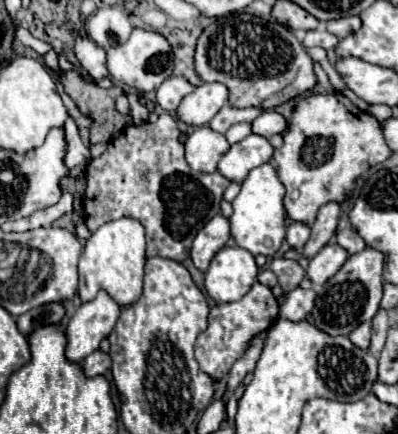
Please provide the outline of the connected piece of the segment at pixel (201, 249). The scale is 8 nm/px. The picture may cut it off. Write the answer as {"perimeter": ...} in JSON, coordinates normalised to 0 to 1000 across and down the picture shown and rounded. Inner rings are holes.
{"perimeter":[[[543,495],[538,505],[528,505],[492,541],[482,578],[477,578],[477,597],[482,606],[503,620],[518,624],[533,592],[568,565],[568,555],[578,551],[578,518],[573,505],[558,495]]]}

